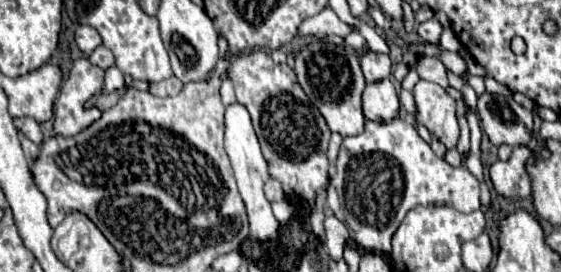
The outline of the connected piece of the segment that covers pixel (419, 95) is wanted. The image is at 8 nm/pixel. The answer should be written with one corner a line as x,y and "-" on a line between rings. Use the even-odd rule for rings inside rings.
419,81
413,89
417,123
425,125
447,149
459,141
459,123
455,117
455,99
437,83

